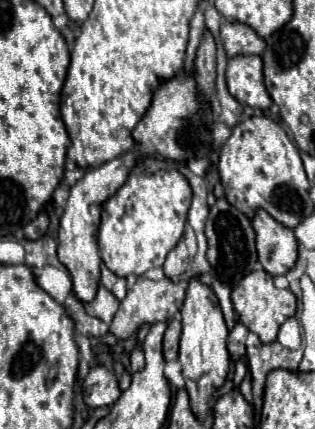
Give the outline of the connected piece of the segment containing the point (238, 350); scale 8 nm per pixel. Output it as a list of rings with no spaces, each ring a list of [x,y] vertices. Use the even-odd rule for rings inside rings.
[[[240,321],[234,325],[234,329],[228,335],[228,351],[232,357],[242,357],[246,353],[246,337],[248,337],[248,327],[242,325]]]

